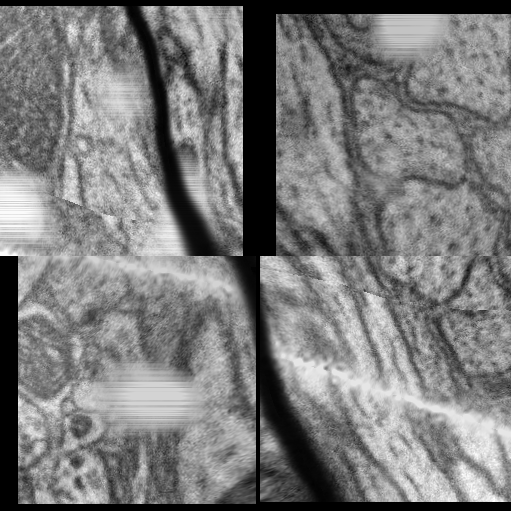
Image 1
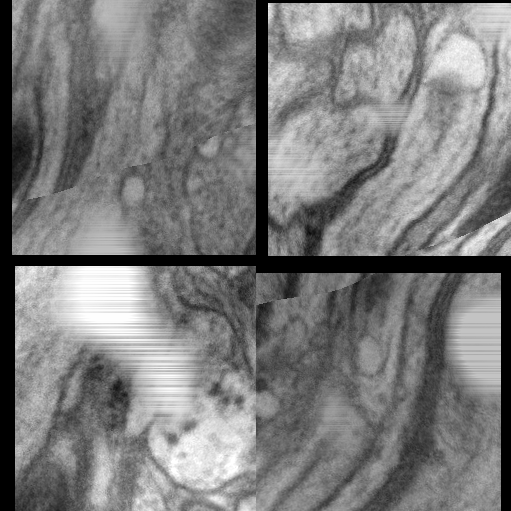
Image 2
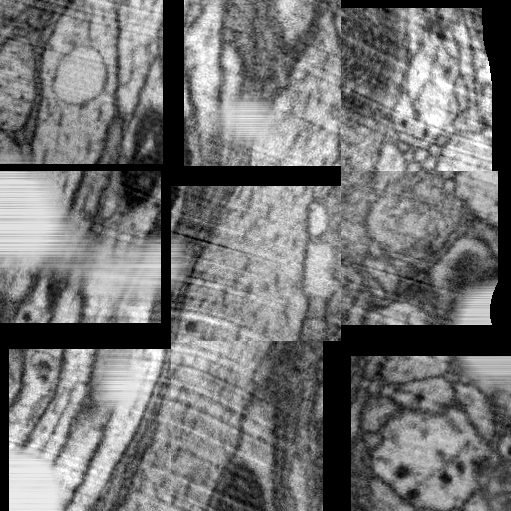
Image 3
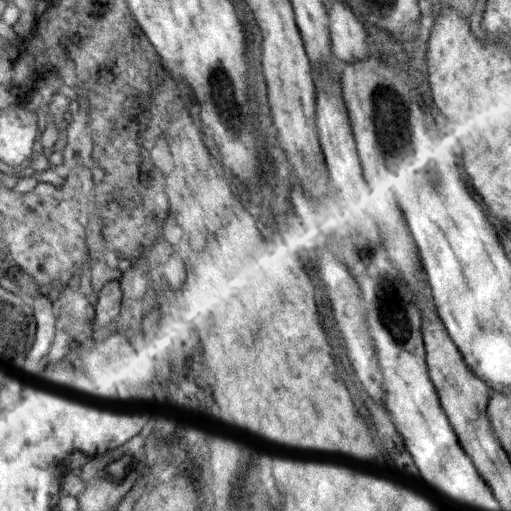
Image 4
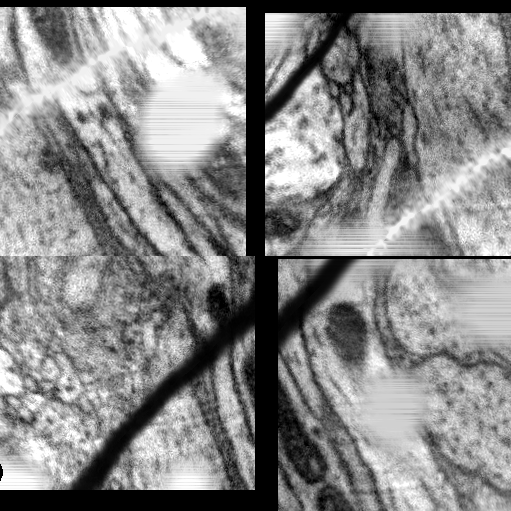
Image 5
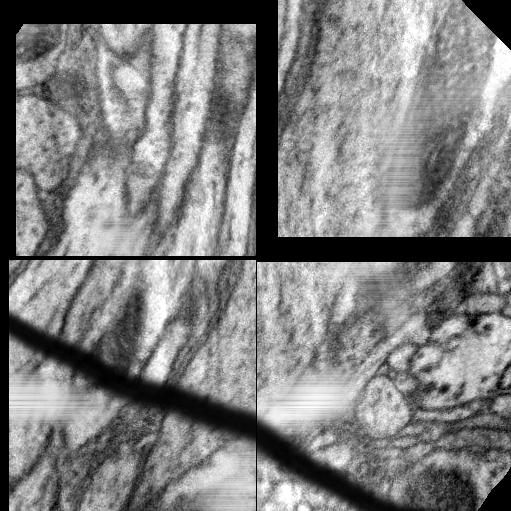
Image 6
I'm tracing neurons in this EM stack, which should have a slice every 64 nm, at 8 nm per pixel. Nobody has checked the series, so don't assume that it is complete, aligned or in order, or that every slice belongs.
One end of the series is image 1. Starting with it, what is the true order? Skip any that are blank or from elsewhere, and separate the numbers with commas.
1, 3, 6, 2, 5, 4

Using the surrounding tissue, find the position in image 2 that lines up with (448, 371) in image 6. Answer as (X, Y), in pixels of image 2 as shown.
(205, 412)

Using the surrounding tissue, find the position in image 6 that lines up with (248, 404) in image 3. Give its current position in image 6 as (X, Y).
(341, 291)

